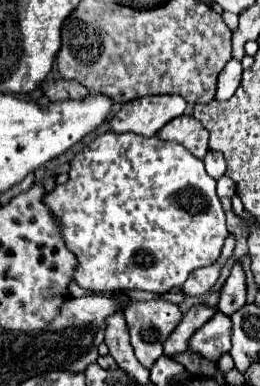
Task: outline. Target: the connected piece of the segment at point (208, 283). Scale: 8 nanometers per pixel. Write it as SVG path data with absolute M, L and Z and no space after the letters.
M218 259L214 265L210 267L202 267L202 269L196 269L196 273L192 273L188 277L188 281L182 285L182 293L184 295L204 295L212 289L212 285L216 283L218 275L220 275L220 269L222 269L224 261Z

